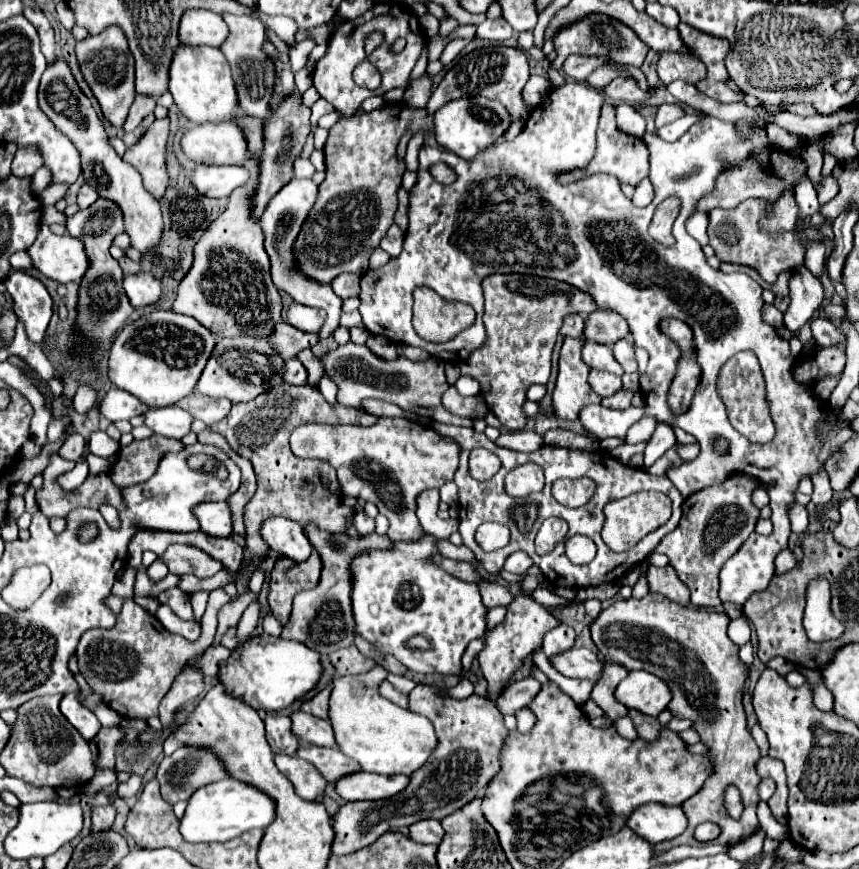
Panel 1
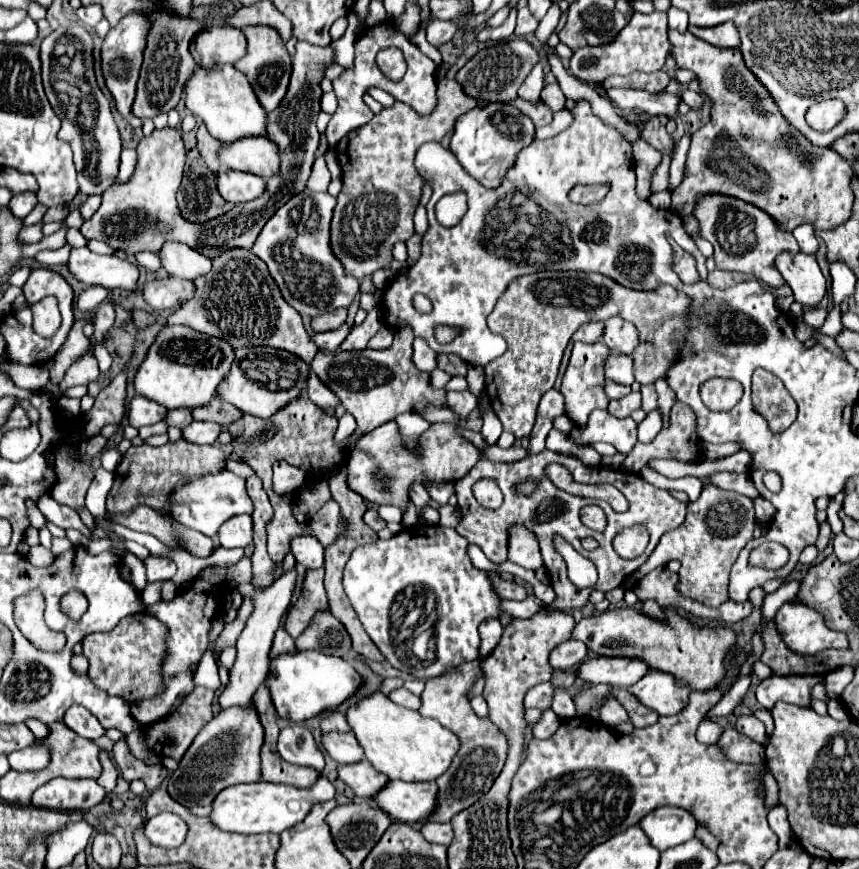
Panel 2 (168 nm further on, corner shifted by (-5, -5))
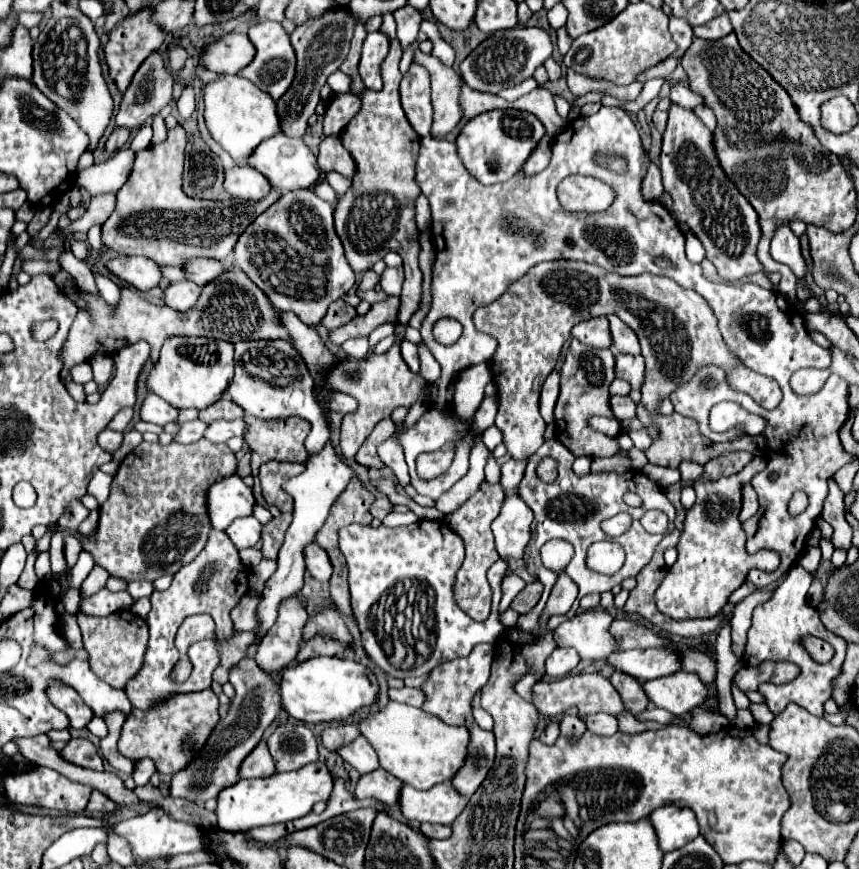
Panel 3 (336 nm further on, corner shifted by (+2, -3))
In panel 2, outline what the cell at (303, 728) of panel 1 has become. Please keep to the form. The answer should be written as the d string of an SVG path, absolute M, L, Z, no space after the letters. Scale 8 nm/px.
M326 733L322 735L322 745L328 751L328 755L338 763L352 765L364 759L364 751L358 739L350 733Z

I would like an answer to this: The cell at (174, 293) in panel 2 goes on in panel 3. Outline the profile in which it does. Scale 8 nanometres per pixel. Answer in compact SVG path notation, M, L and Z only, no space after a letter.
M175 281L171 283L163 295L161 295L161 301L177 311L187 311L191 309L195 303L197 303L197 297L201 293L201 287L199 285L193 285L193 281Z

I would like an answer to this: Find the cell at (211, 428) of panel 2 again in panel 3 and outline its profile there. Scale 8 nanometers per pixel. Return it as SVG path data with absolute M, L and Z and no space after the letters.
M235 419L235 421L213 421L211 425L207 425L203 439L211 441L211 443L223 443L233 435L243 435L245 431L245 421L243 419Z

